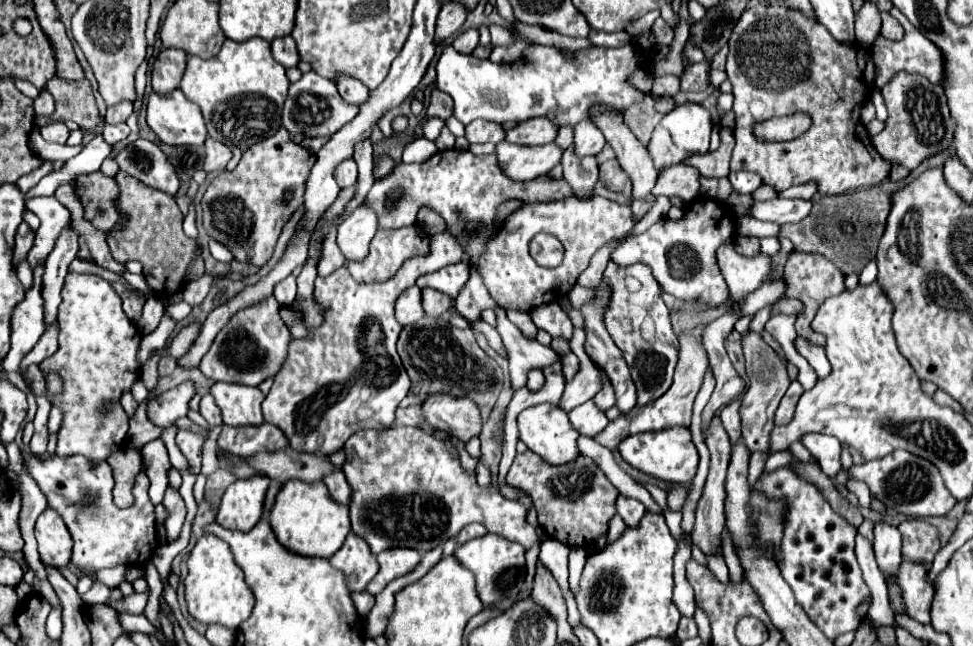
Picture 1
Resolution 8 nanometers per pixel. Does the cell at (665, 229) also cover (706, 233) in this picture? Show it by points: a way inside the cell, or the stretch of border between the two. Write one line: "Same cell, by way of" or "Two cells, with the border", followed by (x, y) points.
Same cell, by way of (692, 239)

